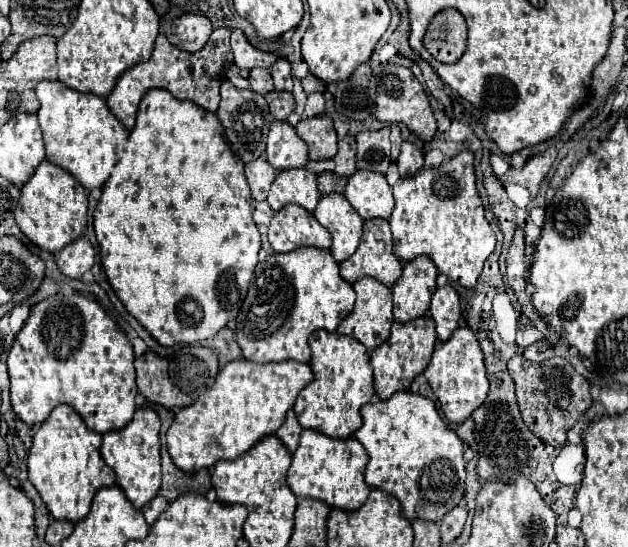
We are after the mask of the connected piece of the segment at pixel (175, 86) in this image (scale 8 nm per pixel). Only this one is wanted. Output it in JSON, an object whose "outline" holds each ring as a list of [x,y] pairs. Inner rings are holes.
{"outline":[[[220,27],[214,29],[214,33],[210,35],[208,43],[196,51],[196,53],[186,53],[180,51],[178,47],[170,45],[166,35],[160,33],[152,51],[152,59],[146,63],[138,63],[132,69],[128,69],[116,83],[116,87],[112,89],[112,93],[106,97],[106,105],[108,109],[118,115],[118,121],[130,131],[134,127],[134,119],[136,119],[136,109],[138,103],[142,99],[142,95],[150,89],[166,89],[170,91],[176,99],[180,101],[192,101],[196,105],[200,105],[206,111],[216,111],[218,103],[220,103],[220,85],[226,79],[226,71],[234,65],[232,63],[232,51],[230,51],[230,33],[232,29]]]}

